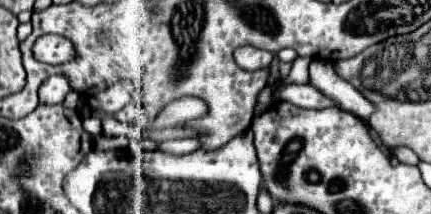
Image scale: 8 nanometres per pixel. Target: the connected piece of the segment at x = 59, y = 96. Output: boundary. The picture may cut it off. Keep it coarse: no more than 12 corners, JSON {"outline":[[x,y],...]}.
{"outline":[[62,75],[40,85],[40,105],[60,105],[68,91]]}

